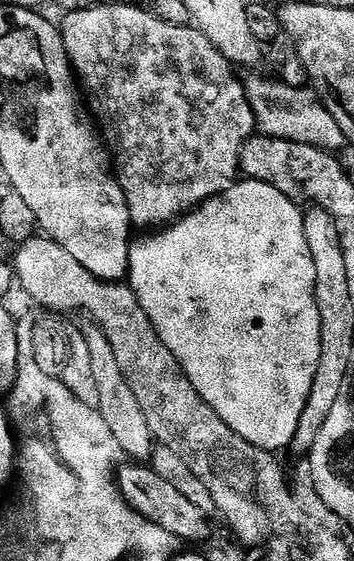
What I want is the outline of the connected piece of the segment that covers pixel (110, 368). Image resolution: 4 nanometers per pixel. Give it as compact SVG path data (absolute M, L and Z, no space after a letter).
M88 321L85 324L81 326L81 330L89 350L91 369L93 369L93 376L100 394L100 405L97 410L108 424L108 427L111 428L112 435L120 443L125 456L134 461L149 460L156 447L156 442L151 435L148 419L145 418L144 411L141 410L136 395L128 386L128 381L120 369L120 363L116 361L112 345L109 343L108 337L104 335L103 329L97 325L97 322Z

